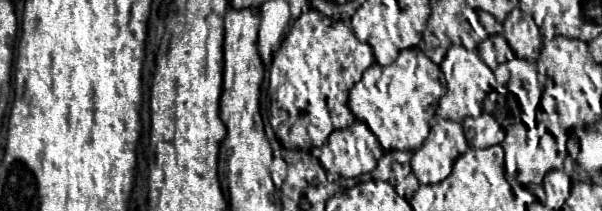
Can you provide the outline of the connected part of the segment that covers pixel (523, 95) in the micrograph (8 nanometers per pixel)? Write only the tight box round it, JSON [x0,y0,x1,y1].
[506,58,543,144]

